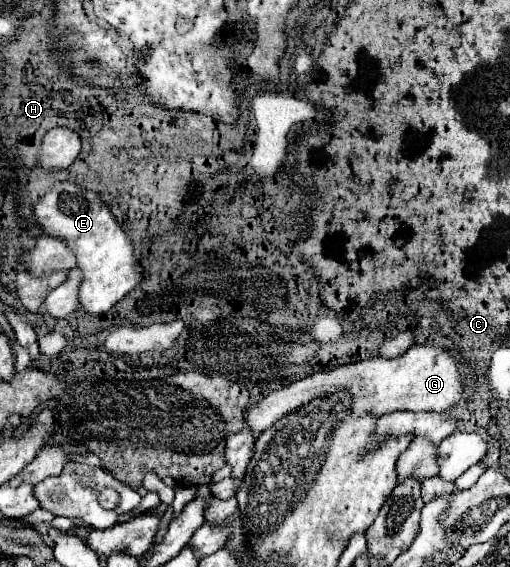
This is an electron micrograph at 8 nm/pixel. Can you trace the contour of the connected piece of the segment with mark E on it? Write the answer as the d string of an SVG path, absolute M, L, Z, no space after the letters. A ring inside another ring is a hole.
M68 181L56 183L34 207L34 219L44 235L62 239L74 251L76 265L82 271L78 307L88 315L104 315L142 281L142 273L134 271L138 259L134 259L134 247L128 235L118 227L104 201L92 191L84 191Z

